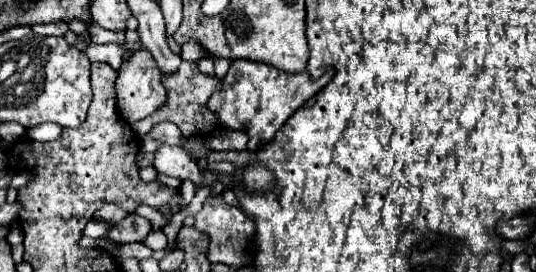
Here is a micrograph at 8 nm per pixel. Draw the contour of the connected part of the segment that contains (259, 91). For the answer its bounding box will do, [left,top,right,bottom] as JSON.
[207,61,333,151]

